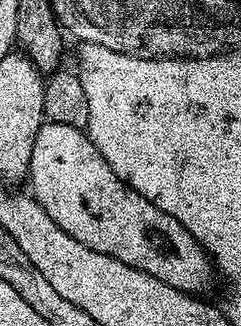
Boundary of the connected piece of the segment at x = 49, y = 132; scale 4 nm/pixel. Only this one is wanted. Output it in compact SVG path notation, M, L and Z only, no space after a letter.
M54 121L42 125L39 135L35 135L35 148L31 150L31 167L29 168L27 181L28 184L33 184L33 189L31 188L32 196L36 197L43 207L43 211L47 211L47 215L51 215L51 219L55 219L55 223L59 227L63 227L63 231L67 231L67 235L71 235L71 239L79 239L79 243L83 243L83 247L91 247L91 251L99 251L103 255L111 255L115 259L119 259L119 263L127 263L127 267L135 267L139 271L147 271L147 275L155 275L155 279L163 279L163 283L167 283L167 287L175 287L184 293L195 295L203 292L201 290L210 283L212 277L215 277L215 267L212 258L208 253L199 251L199 247L193 243L193 239L185 233L183 223L179 223L179 219L167 215L167 211L159 211L155 207L155 203L143 199L143 195L139 195L139 191L130 189L129 186L125 185L123 179L119 179L119 175L115 175L115 171L111 171L107 159L103 159L103 155L99 155L99 151L89 137L88 132L75 127L63 127Z

